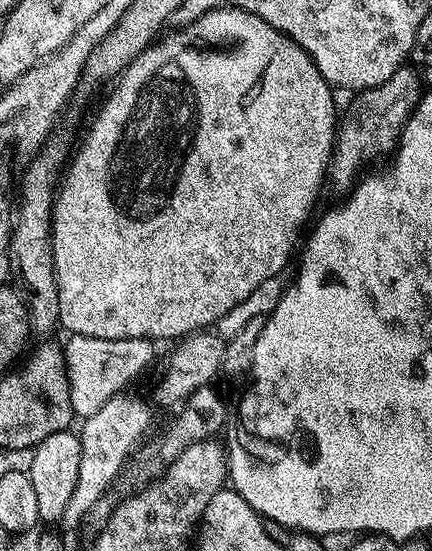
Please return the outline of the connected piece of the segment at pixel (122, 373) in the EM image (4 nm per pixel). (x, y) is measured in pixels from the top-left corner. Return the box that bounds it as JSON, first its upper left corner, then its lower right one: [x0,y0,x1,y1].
[64,334,153,417]

